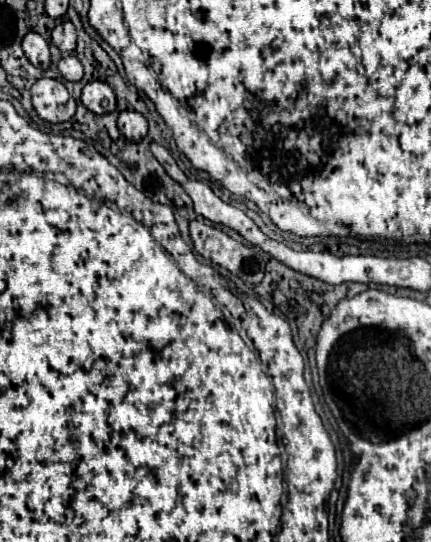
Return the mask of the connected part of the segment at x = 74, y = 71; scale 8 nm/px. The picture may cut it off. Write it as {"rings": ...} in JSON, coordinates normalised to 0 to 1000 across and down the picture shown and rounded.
{"rings":[[[172,100],[144,103],[135,125],[139,125],[139,137],[144,137],[153,148],[162,148],[162,151],[181,151],[181,148],[190,148],[190,140],[195,140],[195,125],[190,125],[186,111],[181,111]]]}

